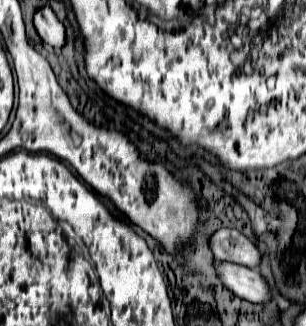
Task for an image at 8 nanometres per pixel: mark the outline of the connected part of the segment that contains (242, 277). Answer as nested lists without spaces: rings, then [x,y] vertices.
[[[213,261],[213,267],[219,281],[237,297],[253,303],[263,303],[269,299],[269,287],[255,269],[247,269],[245,265],[231,265],[229,261]]]

